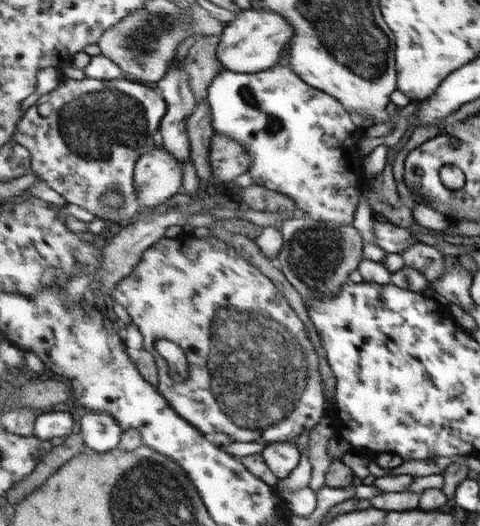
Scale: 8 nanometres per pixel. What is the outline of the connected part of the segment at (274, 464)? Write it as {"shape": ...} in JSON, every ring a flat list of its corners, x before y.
{"shape":[[286,440,280,443,270,443,261,453,266,463,279,479,287,478,301,460,301,451,294,440]]}

